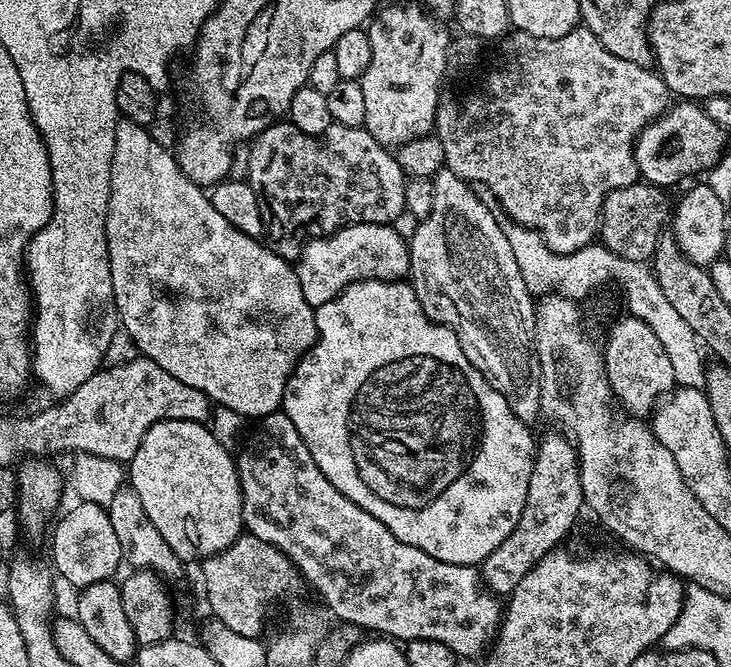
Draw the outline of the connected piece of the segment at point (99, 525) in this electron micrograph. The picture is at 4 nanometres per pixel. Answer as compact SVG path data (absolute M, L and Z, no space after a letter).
M83 502L73 503L73 508L65 514L61 515L55 521L52 532L52 560L55 571L64 575L64 580L68 584L73 584L76 590L90 586L94 582L102 582L103 580L112 580L115 572L122 565L122 549L118 542L117 536L114 534L114 525L110 522L107 508L98 506L97 504L85 504Z

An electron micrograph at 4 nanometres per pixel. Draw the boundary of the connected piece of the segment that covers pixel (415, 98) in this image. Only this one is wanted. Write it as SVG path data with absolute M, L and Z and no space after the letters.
M423 3L420 4L392 4L389 8L381 7L371 17L366 28L372 49L370 66L366 66L366 74L359 79L362 94L366 97L364 127L379 144L389 150L395 150L435 129L436 107L442 99L440 83L448 72L450 31L448 32L447 26L440 21L443 19L433 15Z

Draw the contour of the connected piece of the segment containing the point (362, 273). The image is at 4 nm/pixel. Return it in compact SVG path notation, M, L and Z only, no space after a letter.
M353 222L345 224L327 234L309 239L301 248L294 264L296 277L302 286L306 302L315 310L330 302L343 288L359 280L398 280L407 277L410 272L410 254L408 240L397 234L392 224L375 222Z

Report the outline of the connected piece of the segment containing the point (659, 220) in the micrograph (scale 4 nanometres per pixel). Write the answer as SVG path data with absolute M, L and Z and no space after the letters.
M643 182L616 188L610 194L606 194L600 211L598 233L603 245L622 258L641 262L651 261L652 253L656 250L656 241L660 239L670 220L668 195L665 189Z

